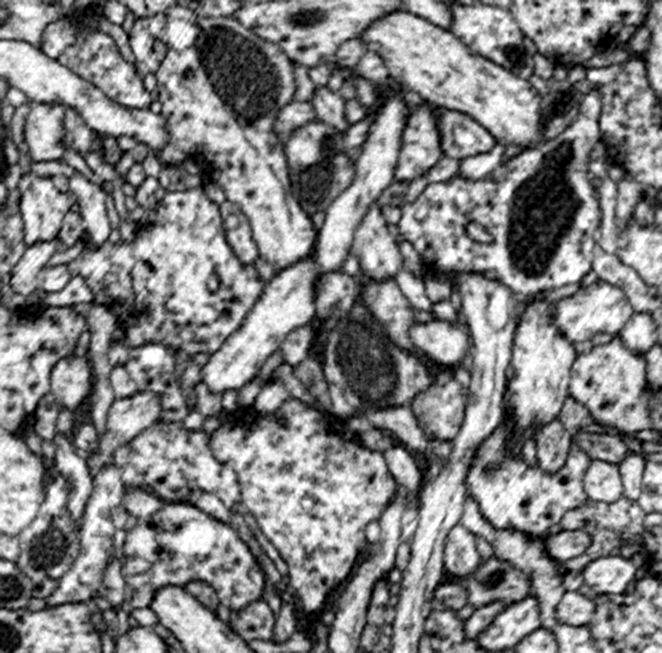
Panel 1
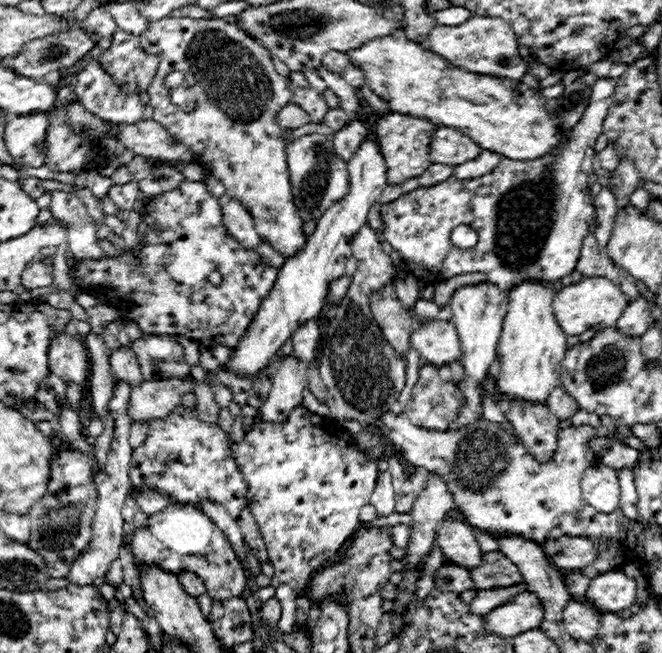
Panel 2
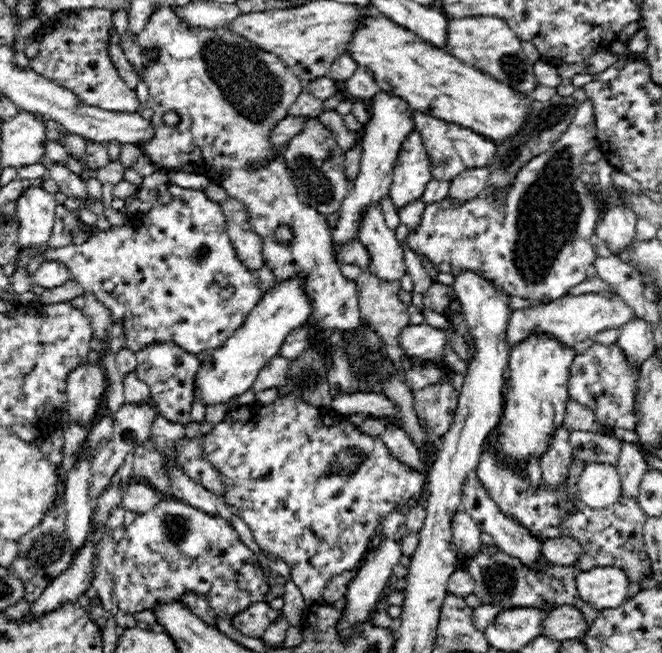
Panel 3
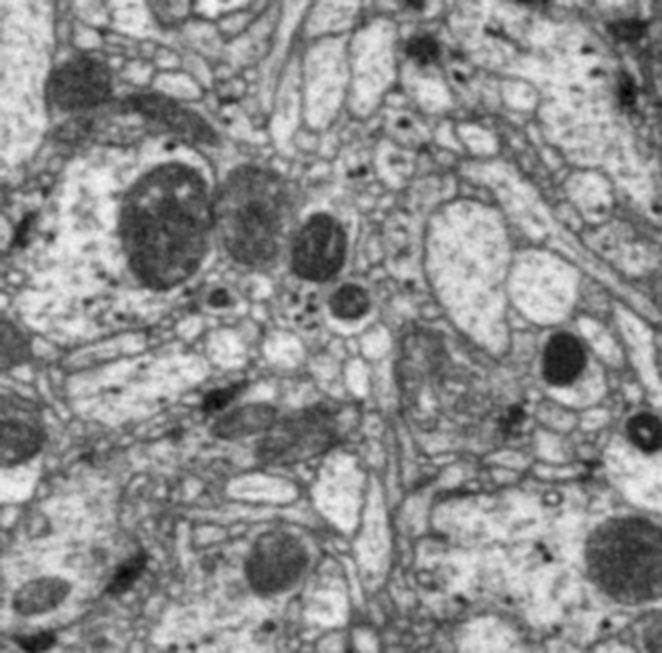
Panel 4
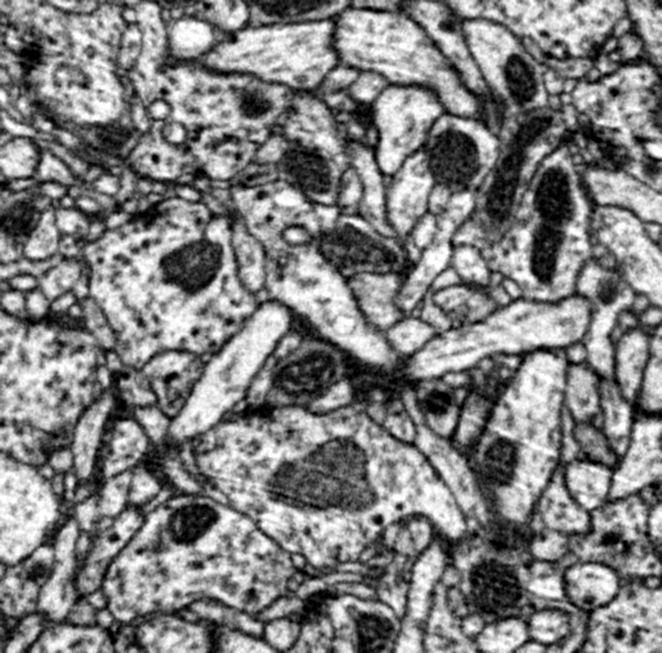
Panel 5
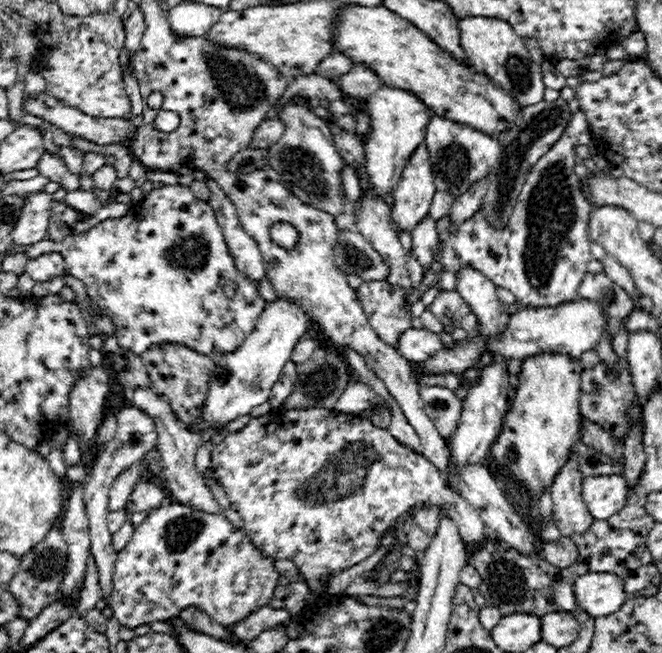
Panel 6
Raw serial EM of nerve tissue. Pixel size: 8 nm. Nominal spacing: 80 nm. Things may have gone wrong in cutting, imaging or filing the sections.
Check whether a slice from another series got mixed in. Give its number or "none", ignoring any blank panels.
4

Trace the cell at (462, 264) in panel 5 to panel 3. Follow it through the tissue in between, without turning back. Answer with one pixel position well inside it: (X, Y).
(486, 311)

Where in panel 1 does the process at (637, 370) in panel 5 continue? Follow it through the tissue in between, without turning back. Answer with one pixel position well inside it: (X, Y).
(640, 334)

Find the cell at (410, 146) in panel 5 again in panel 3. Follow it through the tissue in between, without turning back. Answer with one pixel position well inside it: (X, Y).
(382, 139)

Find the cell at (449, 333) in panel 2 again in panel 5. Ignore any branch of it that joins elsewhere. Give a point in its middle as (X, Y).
(409, 336)

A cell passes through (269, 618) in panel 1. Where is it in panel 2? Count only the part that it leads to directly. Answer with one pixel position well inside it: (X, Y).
(232, 623)

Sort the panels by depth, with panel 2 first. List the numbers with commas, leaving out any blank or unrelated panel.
2, 1, 3, 6, 5

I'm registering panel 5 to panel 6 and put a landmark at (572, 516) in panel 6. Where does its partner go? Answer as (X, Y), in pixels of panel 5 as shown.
(560, 508)

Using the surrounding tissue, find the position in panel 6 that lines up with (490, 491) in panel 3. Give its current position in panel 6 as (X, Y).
(496, 491)

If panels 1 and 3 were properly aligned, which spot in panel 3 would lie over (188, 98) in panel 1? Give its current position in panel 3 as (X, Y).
(185, 103)

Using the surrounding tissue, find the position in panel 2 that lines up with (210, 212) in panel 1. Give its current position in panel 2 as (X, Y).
(208, 208)

